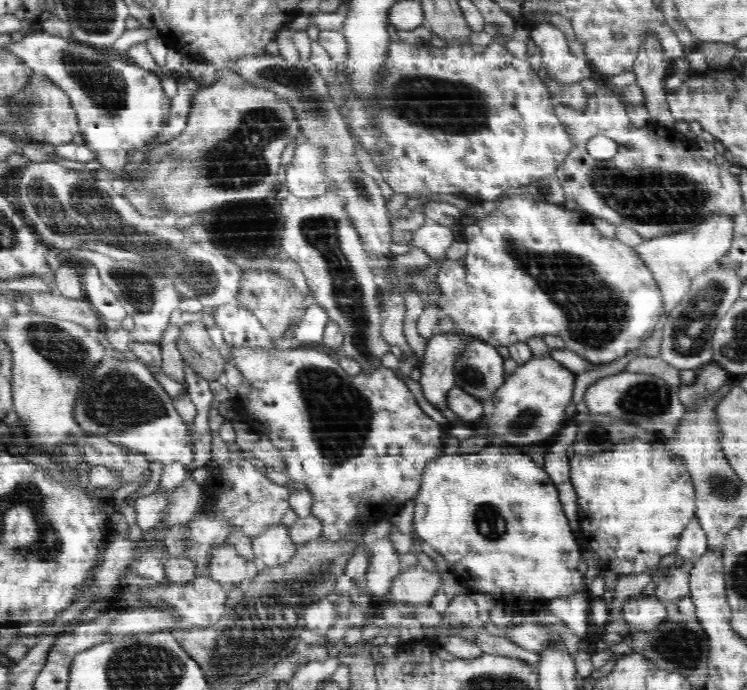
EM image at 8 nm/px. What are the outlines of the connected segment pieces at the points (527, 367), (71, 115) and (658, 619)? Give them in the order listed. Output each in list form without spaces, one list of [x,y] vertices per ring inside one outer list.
[[[533,357],[520,365],[517,370],[493,392],[491,406],[481,418],[486,428],[493,432],[499,442],[506,440],[506,446],[516,444],[540,444],[548,436],[560,430],[566,418],[566,406],[573,402],[574,382],[577,375],[564,368],[552,357]]]
[[[34,72],[14,100],[14,104],[22,104],[22,110],[26,108],[26,116],[30,118],[30,130],[26,132],[28,136],[53,145],[68,144],[74,140],[74,136],[79,136],[80,129],[77,128],[76,111],[70,106],[70,102],[64,90],[57,84],[48,79],[46,75],[36,75]]]
[[[650,592],[644,593],[642,598],[630,598],[624,604],[622,615],[626,622],[636,630],[652,630],[666,620],[666,604],[662,604]]]

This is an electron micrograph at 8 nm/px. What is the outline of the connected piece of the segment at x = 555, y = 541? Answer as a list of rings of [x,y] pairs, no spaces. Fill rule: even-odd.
[[[504,445],[486,447],[476,453],[458,453],[455,455],[442,455],[430,460],[424,467],[423,480],[420,490],[415,498],[415,512],[413,518],[414,532],[425,540],[432,548],[441,554],[447,564],[448,572],[456,576],[460,582],[464,582],[470,593],[479,595],[480,593],[492,594],[494,599],[502,597],[516,596],[525,599],[545,599],[570,596],[575,592],[588,589],[584,584],[585,576],[578,571],[578,564],[583,557],[582,550],[576,542],[575,533],[570,528],[569,520],[564,513],[562,503],[559,499],[559,491],[555,486],[554,479],[546,470],[540,468],[529,456],[524,456],[524,452],[504,452]]]

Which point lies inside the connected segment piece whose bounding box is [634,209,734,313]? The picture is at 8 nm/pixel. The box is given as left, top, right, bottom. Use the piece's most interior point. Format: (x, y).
(676, 259)

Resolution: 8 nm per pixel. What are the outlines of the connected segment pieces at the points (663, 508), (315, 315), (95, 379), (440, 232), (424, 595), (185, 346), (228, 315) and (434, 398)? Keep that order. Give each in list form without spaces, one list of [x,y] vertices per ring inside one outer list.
[[[626,440],[616,444],[610,452],[596,456],[575,454],[569,458],[571,483],[577,494],[582,522],[580,528],[584,528],[588,546],[594,555],[598,554],[602,567],[618,576],[655,570],[666,554],[675,552],[681,532],[695,516],[695,490],[684,459],[664,446],[644,440]]]
[[[316,303],[312,304],[304,312],[303,323],[296,328],[296,338],[293,339],[293,344],[313,347],[320,344],[329,321],[326,309],[318,307]]]
[[[108,355],[92,366],[81,378],[72,412],[73,420],[86,435],[142,453],[151,463],[177,462],[186,468],[192,465],[195,456],[193,428],[178,415],[172,397],[147,366],[131,355],[123,361]]]
[[[427,220],[420,228],[413,232],[411,244],[422,248],[432,260],[443,261],[446,250],[452,246],[454,235],[452,229],[437,222]]]
[[[422,565],[411,566],[395,579],[388,599],[391,602],[408,604],[428,604],[436,590],[443,589],[442,578],[436,573],[426,571]]]
[[[203,322],[181,323],[181,328],[182,332],[180,332],[180,336],[178,336],[176,346],[181,353],[183,361],[189,365],[190,369],[192,369],[198,377],[204,378],[207,381],[221,380],[226,363],[218,351],[218,348],[214,346]]]
[[[226,305],[213,310],[214,319],[216,325],[223,330],[222,335],[224,341],[228,346],[237,346],[237,348],[244,348],[247,346],[252,350],[260,348],[260,350],[276,350],[273,338],[270,337],[268,332],[264,329],[259,321],[254,317],[252,313],[248,313],[243,307],[236,308],[234,305]]]
[[[436,337],[427,341],[419,380],[424,397],[438,410],[447,407],[447,396],[455,386],[454,362],[465,347],[466,337]]]

